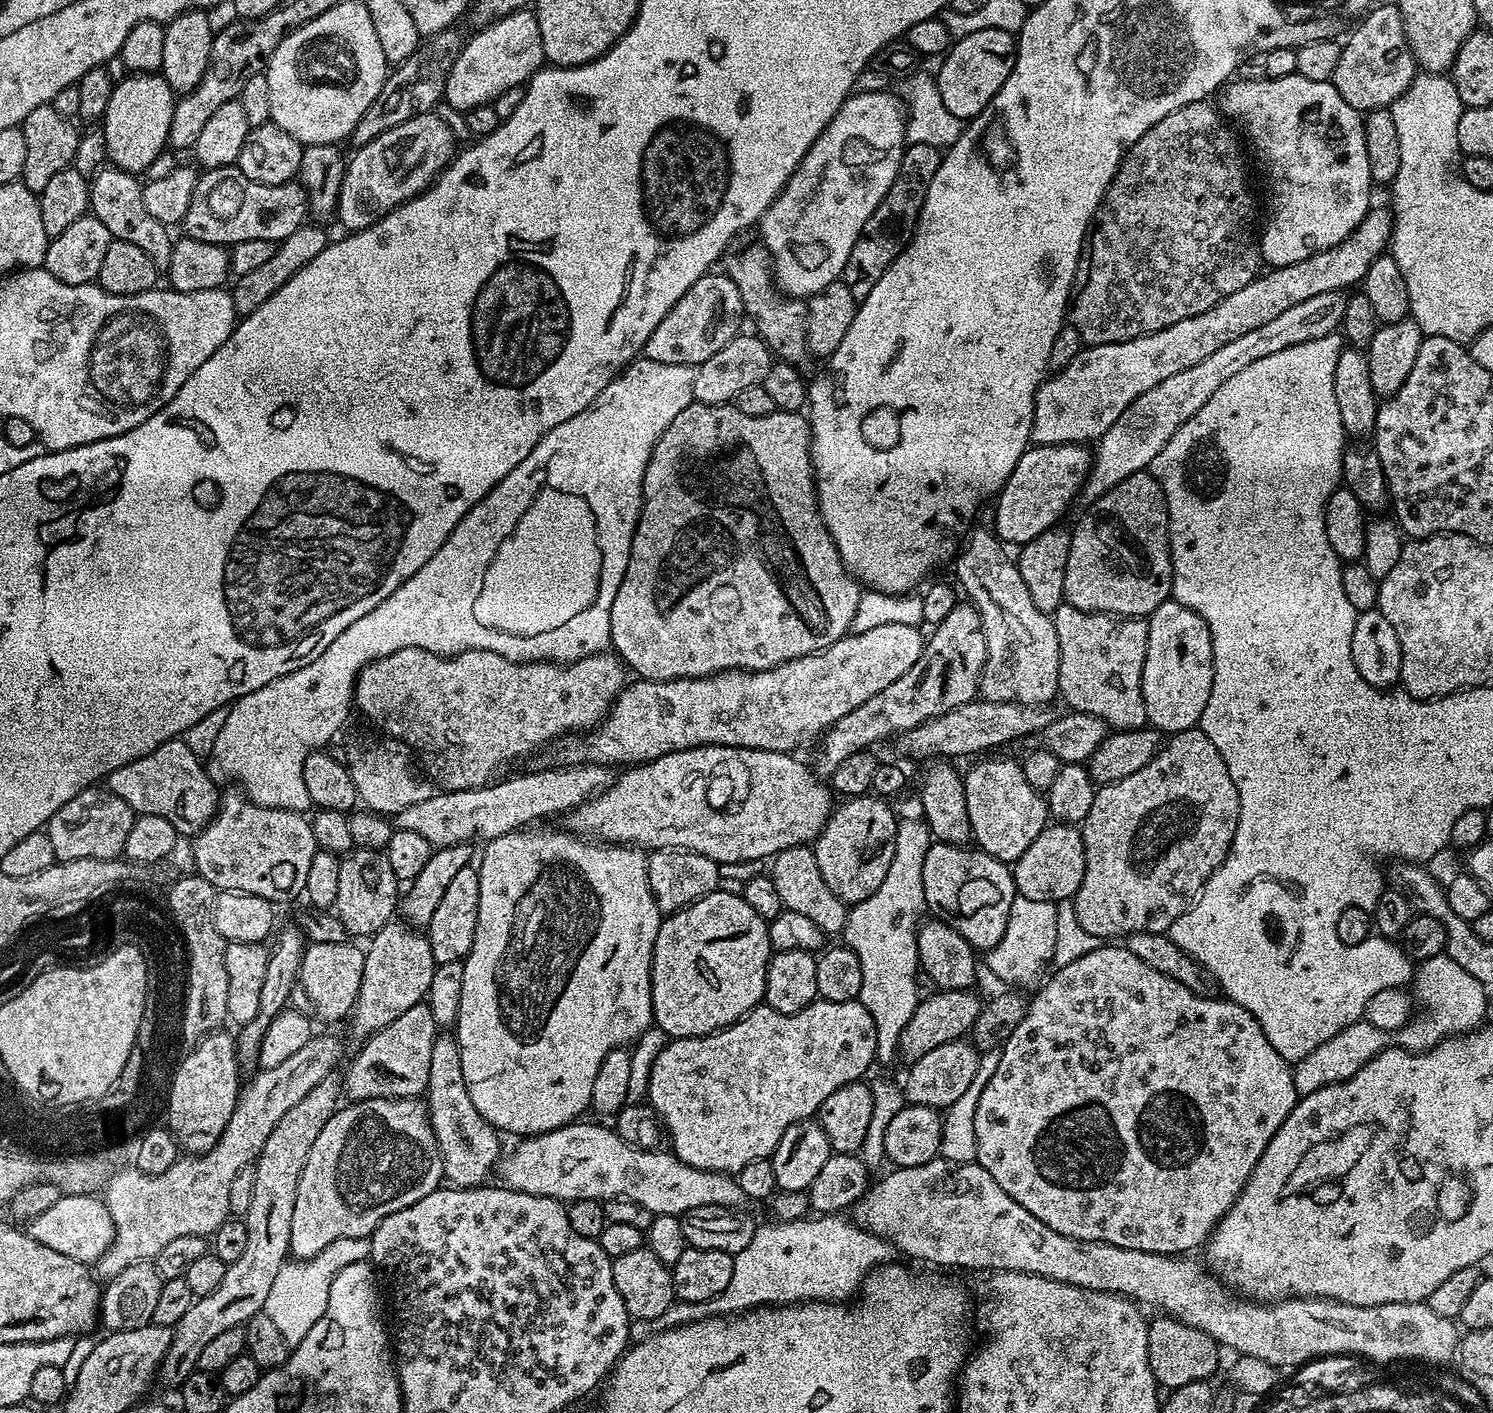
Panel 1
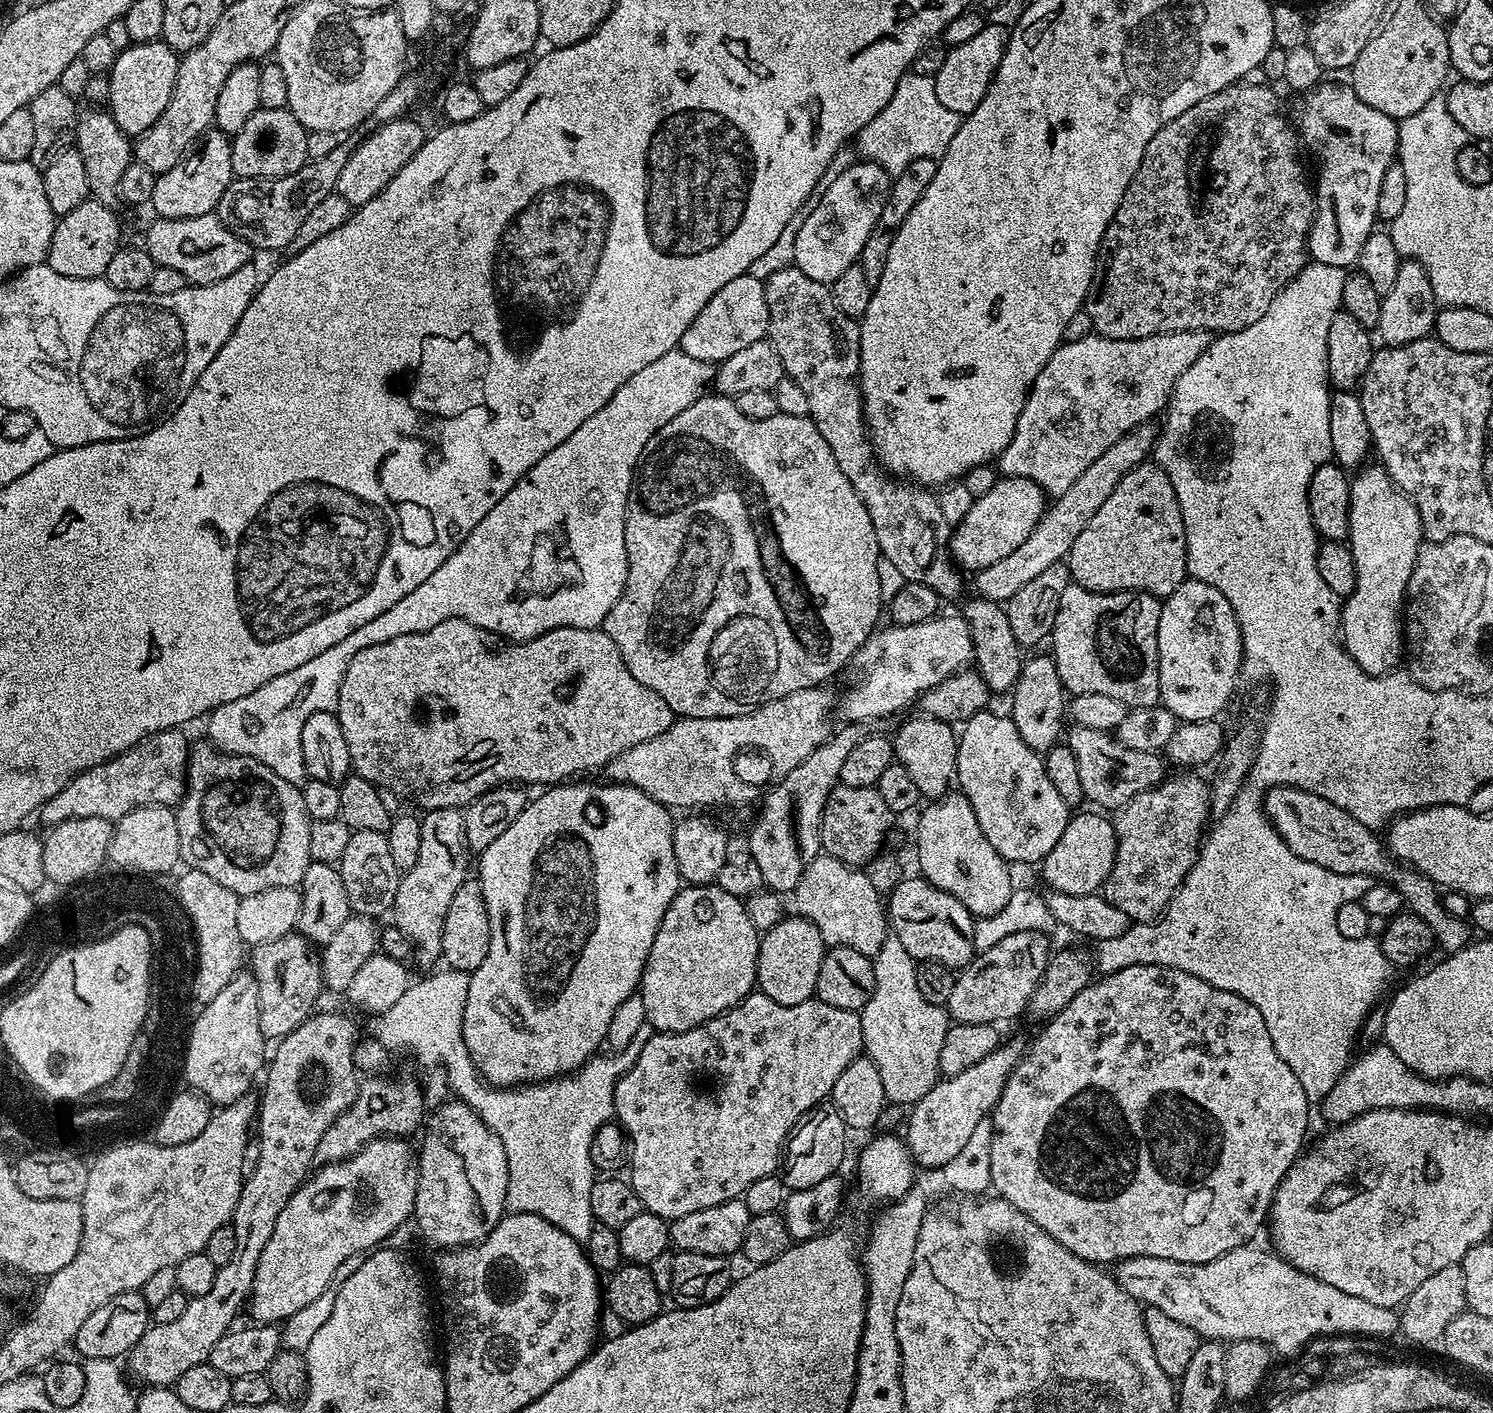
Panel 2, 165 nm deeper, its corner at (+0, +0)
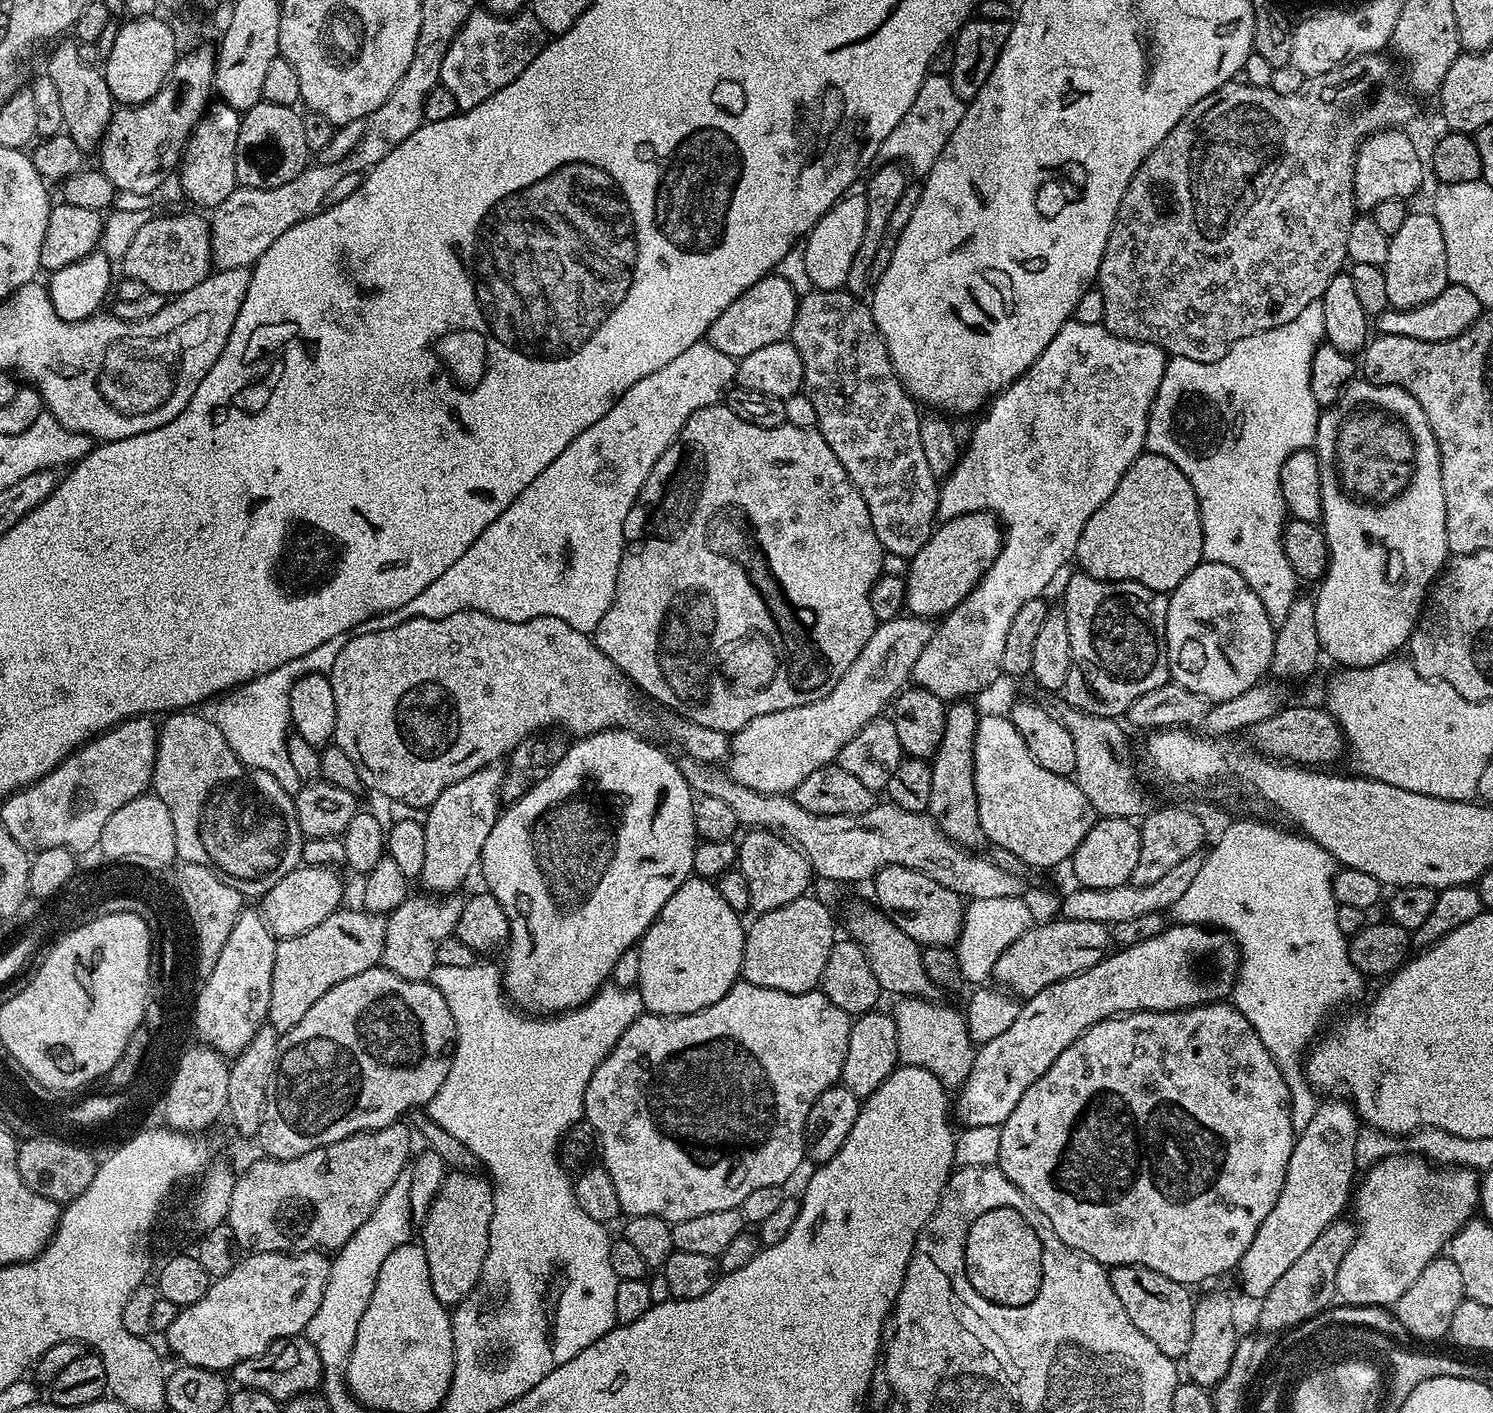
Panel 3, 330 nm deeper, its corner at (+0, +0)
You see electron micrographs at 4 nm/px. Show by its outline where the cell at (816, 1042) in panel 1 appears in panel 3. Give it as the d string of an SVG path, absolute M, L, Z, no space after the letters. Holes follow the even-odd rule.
M738 982L725 996L718 998L718 1002L714 1002L714 1006L706 1006L694 1014L686 1014L685 1016L654 1016L645 1014L638 1017L630 1026L626 1026L626 1030L622 1034L622 1038L618 1038L614 1050L610 1050L610 1054L598 1066L598 1070L594 1070L594 1074L586 1086L586 1094L584 1095L584 1119L588 1120L592 1129L596 1131L598 1152L599 1155L604 1155L602 1167L610 1174L610 1182L614 1182L614 1190L618 1190L618 1202L620 1203L621 1213L625 1217L650 1214L651 1216L657 1216L658 1218L667 1220L669 1224L674 1225L682 1222L686 1218L698 1218L698 1214L714 1214L714 1210L739 1208L742 1202L746 1202L746 1197L753 1190L759 1190L762 1186L787 1185L787 1180L799 1170L800 1163L805 1163L808 1115L814 1106L814 1102L818 1102L818 1094L822 1094L826 1089L832 1087L833 1084L840 1080L842 1062L846 1062L846 1046L850 1046L852 1021L853 1017L842 1010L838 1010L838 1006L834 1006L834 1002L830 1002L830 998L826 998L823 991L813 990L803 992L802 994L786 994L782 990L766 990L762 986L754 986L747 982Z

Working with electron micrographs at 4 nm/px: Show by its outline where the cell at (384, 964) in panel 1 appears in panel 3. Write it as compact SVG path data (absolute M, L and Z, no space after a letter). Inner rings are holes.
M499 763L487 764L482 770L474 770L474 774L466 774L462 782L454 782L454 786L446 786L438 798L428 805L426 815L422 821L426 830L426 863L422 866L419 883L424 883L429 893L452 894L456 887L471 874L479 865L480 855L486 846L486 838L490 838L490 830L494 830L496 817L502 811L502 797L500 787L504 781L505 769Z

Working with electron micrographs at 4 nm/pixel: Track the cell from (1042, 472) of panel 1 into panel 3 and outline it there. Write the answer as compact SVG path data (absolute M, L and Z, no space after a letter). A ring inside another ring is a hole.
M971 512L943 521L926 546L911 557L906 573L907 611L925 618L943 618L953 612L973 592L994 558L998 558L1001 543L1002 525L991 512Z

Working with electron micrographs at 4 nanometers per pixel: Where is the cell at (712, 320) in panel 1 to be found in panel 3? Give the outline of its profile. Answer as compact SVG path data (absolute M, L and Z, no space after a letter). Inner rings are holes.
M780 274L764 276L758 282L754 282L754 286L750 286L741 296L734 298L734 302L730 302L730 306L726 306L726 310L722 310L722 314L718 314L718 318L714 318L706 337L706 343L714 346L714 350L722 350L722 354L739 358L751 354L752 351L758 350L762 346L770 346L770 342L789 339L794 326L798 292L792 289L792 284L786 277L776 275Z

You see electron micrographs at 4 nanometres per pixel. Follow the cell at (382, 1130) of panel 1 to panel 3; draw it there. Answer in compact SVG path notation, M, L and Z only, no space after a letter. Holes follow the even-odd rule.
M323 1251L295 1254L254 1252L245 1255L236 1263L234 1270L230 1270L230 1274L213 1280L199 1302L194 1302L194 1306L189 1308L180 1309L178 1318L174 1318L166 1333L169 1350L177 1356L177 1361L223 1373L246 1358L262 1354L275 1340L301 1335L310 1318L314 1318L314 1310L318 1310L322 1302L331 1265L331 1259Z

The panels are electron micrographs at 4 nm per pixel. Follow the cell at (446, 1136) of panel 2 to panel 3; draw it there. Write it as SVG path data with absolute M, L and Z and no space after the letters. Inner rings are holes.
M472 1170L449 1171L422 1221L422 1247L426 1262L430 1262L430 1286L434 1286L434 1298L445 1306L461 1304L476 1289L488 1253L494 1188L483 1175L474 1173Z

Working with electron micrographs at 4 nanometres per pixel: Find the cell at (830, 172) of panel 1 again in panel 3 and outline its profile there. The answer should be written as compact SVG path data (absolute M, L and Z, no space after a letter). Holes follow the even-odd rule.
M845 195L829 212L822 214L822 218L803 241L804 272L813 289L835 292L848 283L854 254L858 254L858 246L862 246L862 234L866 234L866 202L863 195L852 195Z

